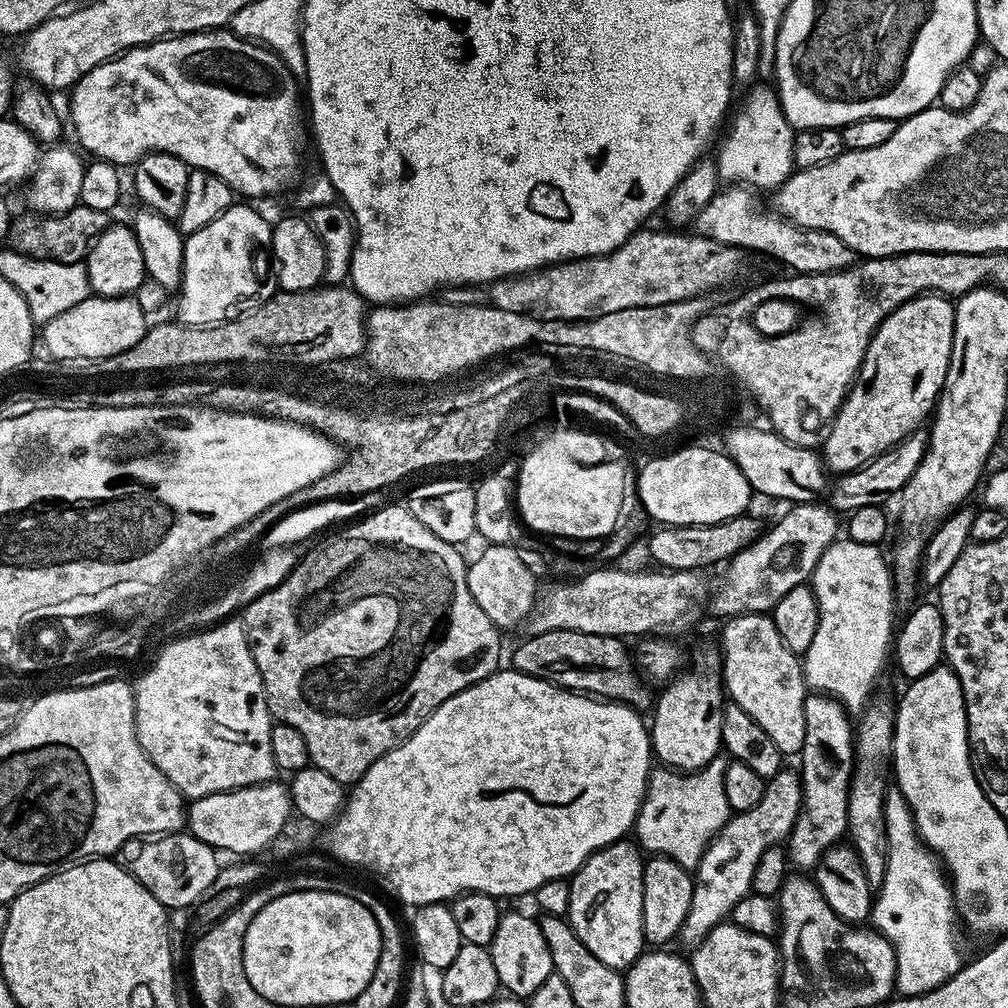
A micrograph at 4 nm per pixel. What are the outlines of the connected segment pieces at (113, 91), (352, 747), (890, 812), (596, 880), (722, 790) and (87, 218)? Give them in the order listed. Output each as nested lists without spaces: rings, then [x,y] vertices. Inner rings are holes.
[[[209,30],[169,36],[163,40],[156,40],[152,44],[130,48],[112,60],[94,66],[94,70],[87,72],[77,84],[72,85],[70,95],[72,95],[72,128],[76,131],[77,140],[75,143],[85,153],[88,151],[89,157],[105,160],[117,166],[135,165],[136,161],[150,152],[174,154],[178,158],[182,158],[182,162],[188,165],[189,169],[201,168],[210,174],[218,174],[218,178],[222,178],[222,182],[226,182],[232,187],[233,193],[240,195],[241,192],[244,195],[241,197],[272,196],[275,192],[282,191],[281,193],[283,193],[297,179],[297,177],[295,178],[296,167],[300,164],[300,151],[304,148],[304,136],[306,140],[306,116],[302,111],[302,92],[301,89],[300,92],[296,89],[295,83],[297,84],[297,81],[288,71],[287,66],[280,61],[277,52],[272,51],[271,48],[265,48],[263,44],[245,40],[244,37],[237,36],[231,30]]]
[[[407,507],[377,508],[371,514],[349,523],[344,529],[344,536],[324,540],[317,548],[310,549],[304,557],[301,555],[280,584],[245,604],[242,608],[242,619],[244,633],[252,646],[252,657],[262,674],[268,711],[271,712],[273,721],[294,726],[294,730],[302,734],[311,767],[326,770],[330,778],[342,785],[351,786],[362,778],[362,774],[366,774],[366,770],[370,770],[370,766],[374,766],[374,762],[378,762],[378,758],[411,738],[418,726],[422,726],[424,719],[434,710],[438,710],[438,706],[442,706],[442,702],[466,690],[471,684],[484,680],[501,667],[502,632],[494,622],[490,622],[490,618],[486,618],[486,610],[482,610],[482,606],[474,602],[474,594],[470,594],[468,564],[460,553],[463,551],[457,545],[442,542],[442,538],[430,534],[430,530],[426,530],[426,526],[422,526],[422,522],[418,522],[418,518],[414,518],[414,514],[410,514]]]
[[[898,790],[885,795],[884,817],[888,865],[884,884],[872,905],[870,924],[892,944],[896,955],[895,991],[901,997],[921,996],[945,984],[964,967],[966,956],[960,953],[962,928],[945,869],[917,832],[910,806]]]
[[[631,839],[615,840],[610,846],[599,848],[570,880],[570,906],[566,917],[568,923],[576,931],[577,938],[583,942],[586,950],[590,950],[594,958],[598,958],[598,962],[606,962],[606,966],[617,970],[627,970],[646,948],[642,922],[642,882],[645,863],[641,849]]]
[[[717,758],[696,772],[686,773],[675,771],[667,766],[653,767],[648,777],[648,793],[644,796],[639,814],[636,815],[634,829],[635,839],[645,853],[665,856],[678,862],[678,866],[689,870],[695,870],[699,866],[704,849],[730,818],[730,809],[726,802],[726,786],[724,785],[724,771],[728,763],[727,759]]]
[[[85,204],[55,214],[41,214],[29,211],[28,216],[20,216],[8,225],[7,247],[13,252],[29,256],[35,260],[53,260],[63,264],[79,264],[87,257],[92,243],[106,231],[110,223],[109,213],[90,210]]]

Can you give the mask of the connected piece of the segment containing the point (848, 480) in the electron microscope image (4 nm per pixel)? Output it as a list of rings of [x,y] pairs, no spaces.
[[[924,430],[911,432],[905,440],[900,440],[890,450],[886,450],[881,456],[875,456],[869,464],[861,466],[857,472],[846,472],[839,477],[840,480],[831,485],[830,504],[837,513],[850,514],[862,506],[871,504],[883,505],[887,496],[895,497],[903,492],[906,482],[918,470],[918,464],[928,449],[928,433]]]

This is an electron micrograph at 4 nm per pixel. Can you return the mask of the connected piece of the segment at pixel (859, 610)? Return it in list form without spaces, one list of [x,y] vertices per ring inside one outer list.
[[[838,538],[829,546],[826,550],[826,554],[822,554],[822,558],[818,558],[818,566],[812,571],[810,581],[810,586],[814,590],[816,601],[818,602],[820,617],[818,618],[818,634],[814,634],[814,639],[810,642],[810,650],[806,650],[802,657],[804,682],[813,693],[832,696],[835,700],[840,701],[840,703],[848,709],[849,713],[852,714],[859,713],[861,710],[867,708],[873,699],[874,693],[872,693],[872,687],[875,686],[876,679],[879,678],[880,671],[884,668],[884,663],[886,663],[887,660],[889,663],[890,649],[894,644],[894,623],[892,624],[892,615],[896,612],[898,601],[896,599],[896,590],[892,578],[892,569],[889,561],[886,559],[885,553],[883,556],[880,551],[881,549],[874,544],[863,544],[862,542],[854,542],[847,538]]]

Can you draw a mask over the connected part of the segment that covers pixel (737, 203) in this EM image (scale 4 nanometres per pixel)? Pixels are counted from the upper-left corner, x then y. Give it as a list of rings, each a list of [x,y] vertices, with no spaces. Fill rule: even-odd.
[[[724,186],[702,214],[694,221],[699,235],[714,238],[714,242],[726,242],[741,250],[765,252],[796,274],[815,274],[817,272],[840,272],[857,263],[858,254],[842,238],[826,230],[800,228],[793,220],[787,220],[779,212],[770,210],[759,200],[757,193],[747,186]]]

